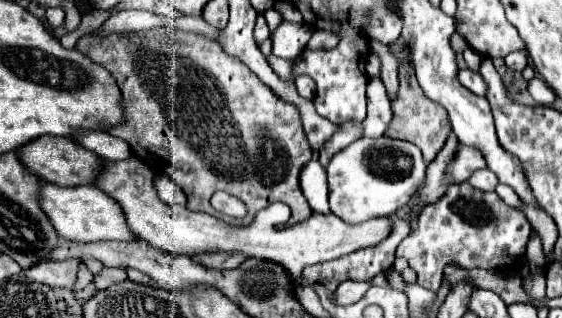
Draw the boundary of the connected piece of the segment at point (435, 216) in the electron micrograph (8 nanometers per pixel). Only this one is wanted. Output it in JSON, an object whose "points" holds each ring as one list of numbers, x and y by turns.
{"points":[[469,184,451,186,445,192,445,198,437,200,435,204,425,206,419,218,421,220,419,220,417,232,409,234,397,246,397,256,405,256,409,266,417,272,417,284,433,292,439,290,443,270,448,264,455,264,465,270,485,268,485,270,497,270,497,272,517,272,517,268,513,266,525,254,525,246,529,240,530,223,519,210,509,208,495,192,481,192]]}

